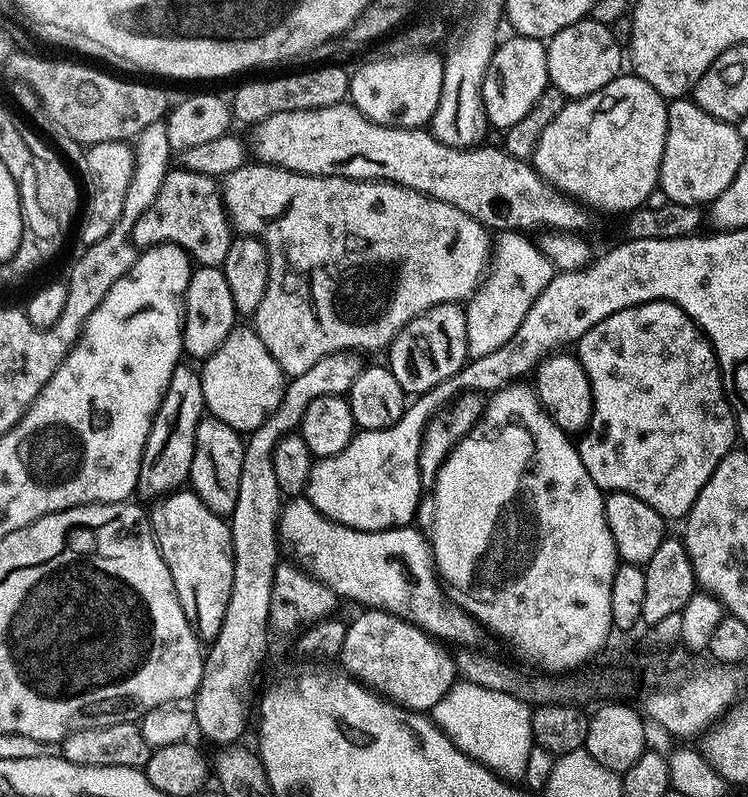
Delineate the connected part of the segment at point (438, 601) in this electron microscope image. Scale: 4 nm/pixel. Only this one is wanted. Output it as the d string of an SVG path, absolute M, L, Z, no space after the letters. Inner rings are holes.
M301 494L295 498L289 499L287 503L281 507L279 519L278 519L278 540L281 545L284 544L288 547L288 552L293 561L303 571L307 572L308 575L314 577L316 580L320 580L326 585L331 592L336 593L337 597L343 598L344 596L348 600L357 600L358 603L362 604L365 609L376 609L378 611L389 612L391 615L398 617L406 621L406 623L415 624L417 628L427 634L431 634L437 639L443 640L442 638L450 638L456 643L456 646L472 646L477 642L476 631L478 631L477 625L473 623L471 619L452 601L447 600L444 597L445 589L438 583L438 573L434 567L434 561L432 558L432 550L429 541L426 539L423 531L419 532L416 526L405 526L402 528L384 528L381 532L363 532L357 528L347 528L344 524L333 524L331 520L327 520L320 511L316 509L310 501L308 501L307 495Z

